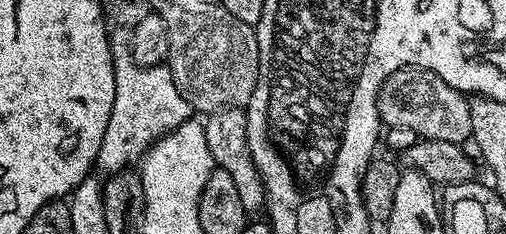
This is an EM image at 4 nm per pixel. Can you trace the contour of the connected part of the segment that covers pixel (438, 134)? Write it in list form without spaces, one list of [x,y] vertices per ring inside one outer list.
[[[405,68],[394,72],[380,85],[376,107],[385,127],[414,128],[417,139],[446,140],[464,144],[471,139],[469,99],[446,84],[433,70]]]

